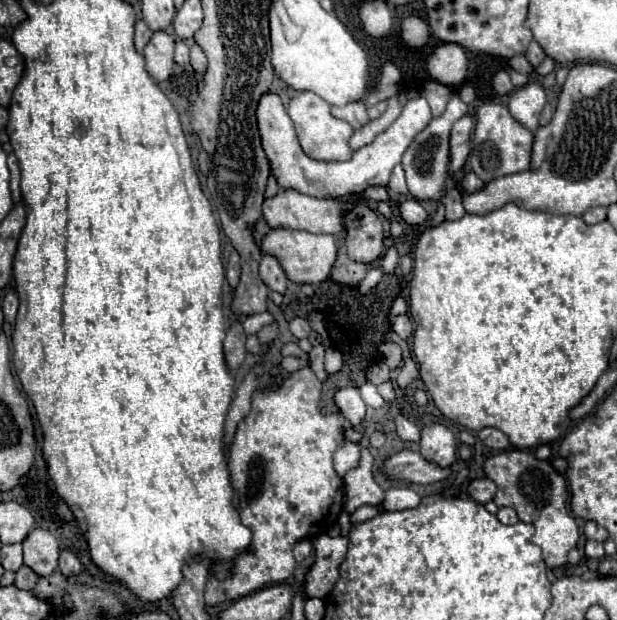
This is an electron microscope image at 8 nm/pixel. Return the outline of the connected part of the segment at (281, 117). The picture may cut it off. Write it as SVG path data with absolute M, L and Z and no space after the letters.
M265 92L257 106L257 126L259 126L263 150L269 158L271 172L275 174L279 186L293 188L293 190L299 190L301 194L309 194L315 198L343 198L347 194L359 194L367 186L387 186L391 170L401 162L401 156L407 150L407 146L431 122L431 118L433 114L427 100L423 96L413 98L405 104L401 116L385 132L381 132L371 144L357 150L351 160L319 162L319 160L309 158L299 146L297 132L283 108L279 94Z

